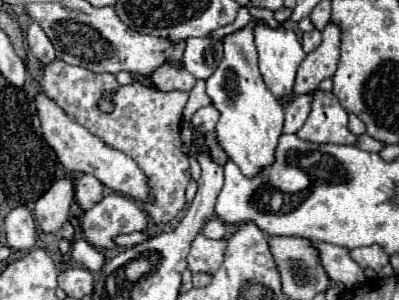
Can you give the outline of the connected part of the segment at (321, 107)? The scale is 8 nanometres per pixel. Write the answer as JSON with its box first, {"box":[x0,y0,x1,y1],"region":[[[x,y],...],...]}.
{"box":[296,91,358,145],"region":[[[314,91],[312,97],[314,99],[312,99],[310,115],[308,115],[304,127],[296,135],[302,141],[310,141],[310,143],[350,143],[350,145],[354,145],[358,141],[358,137],[348,129],[348,113],[344,111],[344,107],[336,99],[336,95],[330,91]]]}

